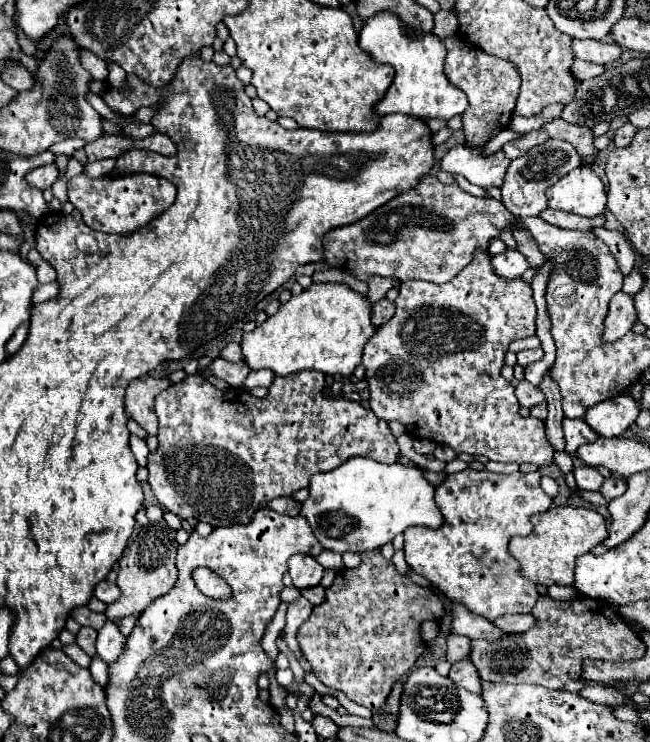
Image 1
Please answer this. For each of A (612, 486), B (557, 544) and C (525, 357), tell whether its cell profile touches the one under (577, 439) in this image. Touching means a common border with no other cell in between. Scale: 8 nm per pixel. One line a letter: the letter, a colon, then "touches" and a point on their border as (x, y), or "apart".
A: apart
B: apart
C: apart

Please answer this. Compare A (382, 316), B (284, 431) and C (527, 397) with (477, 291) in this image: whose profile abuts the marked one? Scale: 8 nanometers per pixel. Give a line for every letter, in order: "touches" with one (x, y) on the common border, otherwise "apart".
A: touches (390, 318)
B: touches (377, 415)
C: touches (516, 396)

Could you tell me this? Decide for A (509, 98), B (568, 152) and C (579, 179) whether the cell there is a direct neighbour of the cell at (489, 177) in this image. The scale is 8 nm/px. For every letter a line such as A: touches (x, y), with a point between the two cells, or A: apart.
A: touches (472, 146)
B: touches (505, 174)
C: apart

